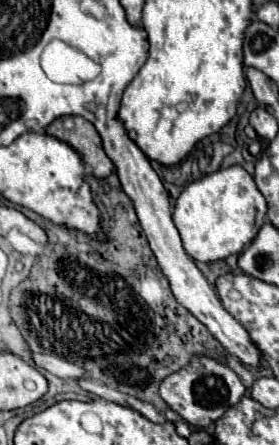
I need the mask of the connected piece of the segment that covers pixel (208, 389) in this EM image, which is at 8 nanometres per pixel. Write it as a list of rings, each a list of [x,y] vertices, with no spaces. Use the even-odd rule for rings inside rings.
[[[209,357],[193,359],[193,363],[189,367],[183,367],[181,371],[167,375],[159,383],[161,399],[177,415],[181,415],[189,425],[199,427],[199,429],[207,429],[217,419],[221,419],[229,407],[239,403],[243,393],[245,393],[245,387],[239,381],[237,373],[231,371],[227,365],[221,365],[221,363],[217,363],[217,361],[209,359]]]

